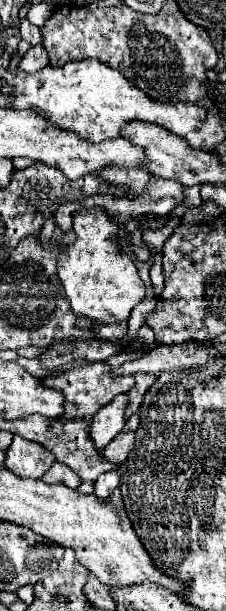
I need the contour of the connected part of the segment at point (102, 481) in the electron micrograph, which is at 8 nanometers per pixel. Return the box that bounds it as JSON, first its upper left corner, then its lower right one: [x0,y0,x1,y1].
[94,471,120,499]

